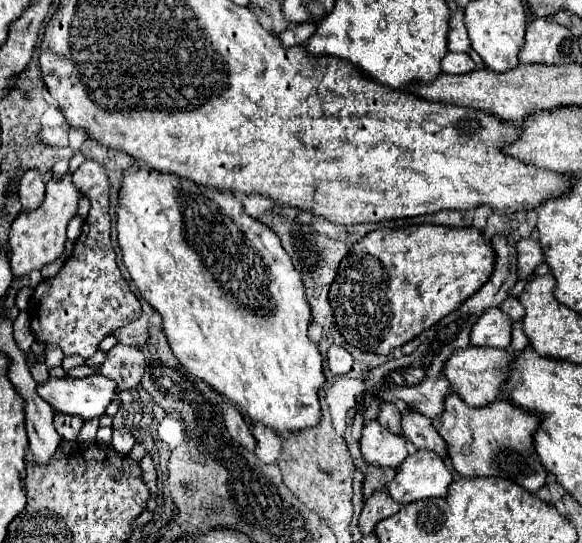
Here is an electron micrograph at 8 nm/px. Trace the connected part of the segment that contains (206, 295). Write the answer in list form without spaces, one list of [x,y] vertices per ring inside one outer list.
[[[137,166],[137,170],[125,172],[123,186],[119,190],[119,206],[117,206],[117,240],[123,252],[123,264],[127,272],[131,274],[139,294],[153,306],[155,312],[163,316],[163,330],[167,334],[169,346],[177,360],[185,366],[187,372],[193,376],[201,378],[207,382],[213,390],[217,390],[223,398],[231,400],[237,410],[249,420],[263,424],[279,434],[293,434],[303,428],[313,428],[321,420],[321,404],[319,404],[319,388],[325,384],[325,374],[323,374],[323,356],[317,348],[317,344],[309,338],[309,324],[311,324],[311,308],[307,304],[305,296],[305,284],[301,280],[299,270],[293,266],[289,254],[281,246],[277,234],[273,234],[265,224],[253,220],[243,212],[241,202],[221,190],[197,186],[195,182],[171,176],[171,174],[161,174],[153,172],[145,166]]]

